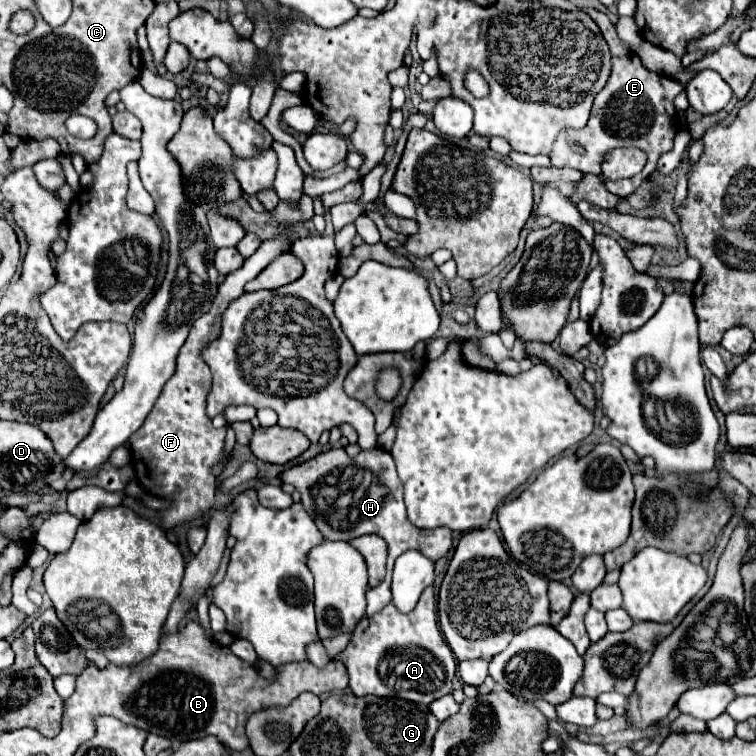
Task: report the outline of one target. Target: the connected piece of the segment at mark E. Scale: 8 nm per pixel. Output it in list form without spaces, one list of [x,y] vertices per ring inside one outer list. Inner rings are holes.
[[[625,54],[621,58],[611,60],[611,76],[605,84],[605,88],[597,94],[591,110],[591,118],[585,128],[581,130],[569,130],[557,136],[557,142],[553,144],[553,150],[549,152],[551,164],[557,168],[571,166],[581,170],[583,174],[595,174],[601,178],[601,160],[603,154],[607,154],[613,148],[623,148],[623,146],[637,146],[647,152],[649,160],[645,164],[645,170],[633,178],[619,180],[619,182],[607,182],[601,178],[603,186],[615,194],[615,196],[629,196],[633,194],[643,180],[651,176],[651,172],[657,168],[657,160],[663,152],[669,152],[673,148],[673,138],[679,130],[677,122],[677,112],[673,108],[673,98],[681,92],[679,82],[675,82],[669,76],[659,76],[655,72],[649,72],[637,54]],[[571,140],[577,140],[585,148],[583,154],[575,154],[573,148],[569,146]]]

